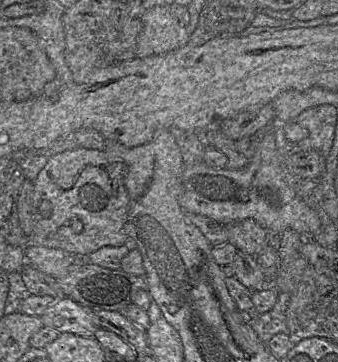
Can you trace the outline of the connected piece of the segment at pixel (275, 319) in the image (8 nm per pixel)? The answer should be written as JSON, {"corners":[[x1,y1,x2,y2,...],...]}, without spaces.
{"corners":[[278,293,278,300,270,311,258,314,249,321,250,326,264,344,267,344,275,334,288,334,286,311,290,298,291,293]]}

